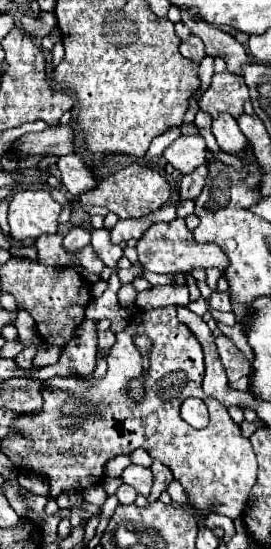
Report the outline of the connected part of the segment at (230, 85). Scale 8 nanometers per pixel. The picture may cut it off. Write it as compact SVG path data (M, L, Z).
M229 70L213 74L211 86L201 94L199 108L209 112L213 118L221 112L229 112L233 118L243 114L243 104L249 100L249 88L243 76L231 74Z

